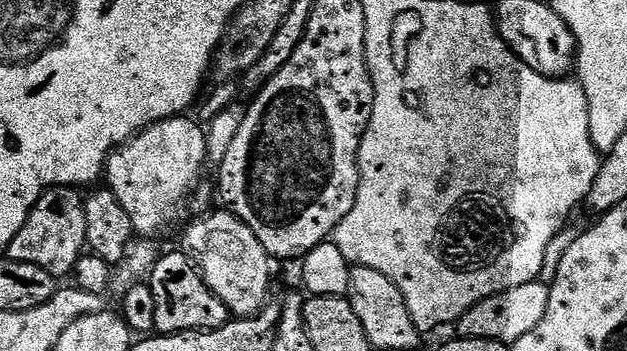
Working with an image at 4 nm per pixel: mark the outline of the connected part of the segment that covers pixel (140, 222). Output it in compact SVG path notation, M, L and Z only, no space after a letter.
M183 114L180 116L173 116L167 120L161 120L155 124L150 124L148 127L143 128L141 132L132 137L132 139L126 141L125 144L114 149L110 153L110 156L106 159L106 166L104 169L104 180L108 185L110 192L116 194L116 202L120 202L120 206L124 206L124 211L128 213L128 218L132 218L132 226L135 233L142 238L154 238L157 237L157 232L162 232L165 228L173 226L177 220L185 221L187 219L186 211L190 208L190 195L198 188L198 179L202 176L202 163L207 163L208 153L206 151L206 132L194 120L189 120L189 115Z

